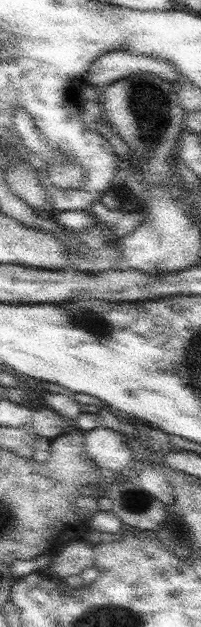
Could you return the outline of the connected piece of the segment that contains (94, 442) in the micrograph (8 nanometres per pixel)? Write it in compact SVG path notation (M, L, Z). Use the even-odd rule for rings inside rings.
M101 426L85 431L83 442L88 456L101 469L132 474L134 456L126 436L115 429Z

